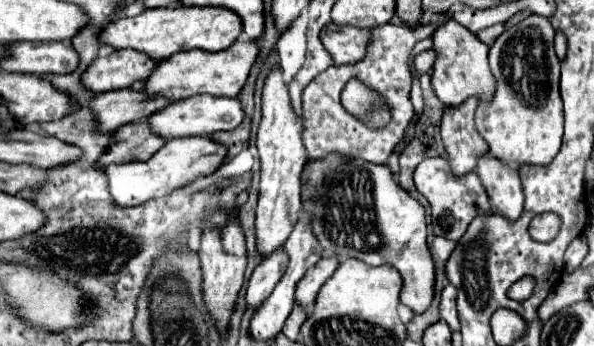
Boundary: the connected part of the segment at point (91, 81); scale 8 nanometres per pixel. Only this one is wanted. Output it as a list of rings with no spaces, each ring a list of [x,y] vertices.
[[[132,48],[114,50],[106,58],[104,56],[96,58],[82,74],[82,82],[88,90],[94,92],[130,88],[146,82],[146,78],[150,78],[150,70],[154,70],[156,64],[158,60],[138,50]]]

